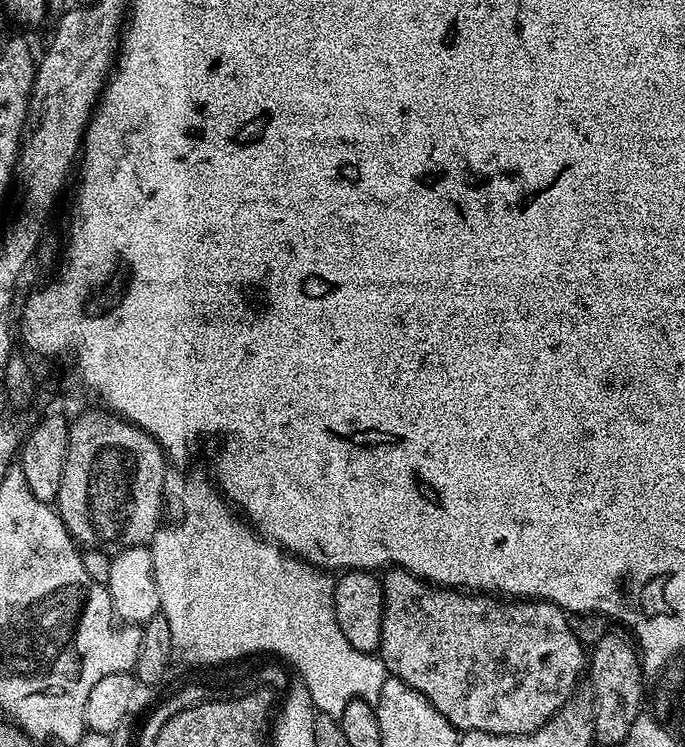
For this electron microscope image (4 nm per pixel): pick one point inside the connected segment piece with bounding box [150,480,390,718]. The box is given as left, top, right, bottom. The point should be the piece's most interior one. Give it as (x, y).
(227, 591)

